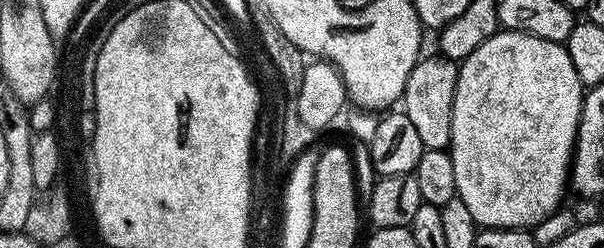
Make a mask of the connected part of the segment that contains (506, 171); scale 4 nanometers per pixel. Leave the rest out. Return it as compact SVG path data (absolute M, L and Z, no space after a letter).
M498 32L490 39L486 39L486 43L482 43L482 47L478 47L469 55L465 57L463 61L459 62L458 72L456 75L456 90L454 91L454 103L456 104L456 112L454 114L454 140L450 146L450 152L452 155L452 162L454 163L454 183L456 184L456 196L462 199L462 203L466 203L466 207L470 211L470 215L474 215L477 226L485 229L522 229L525 231L531 230L533 227L540 224L540 222L547 219L557 209L561 208L562 201L560 196L563 195L564 189L566 193L566 186L570 181L570 166L572 163L572 155L576 147L576 132L580 126L580 112L584 106L584 94L586 92L585 86L580 84L578 79L578 71L574 71L574 63L570 63L570 55L567 48L561 42L551 41L550 39L542 39L541 37L535 37L529 33L522 33L519 35L505 35L503 32Z

